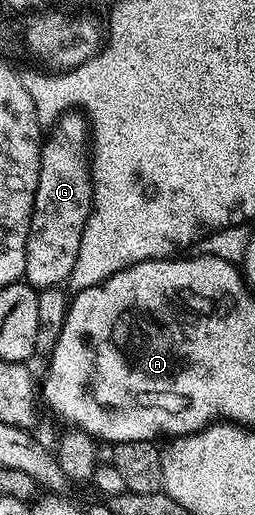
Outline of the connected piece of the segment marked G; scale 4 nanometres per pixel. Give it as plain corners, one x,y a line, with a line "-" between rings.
66,110
57,123
48,129
41,146
39,186
35,190
35,206
31,214
29,237
25,247
24,283
32,288
56,288
69,279
75,270
75,258
79,258
79,242
83,242
83,230
93,212
93,174
91,171
91,124
81,110

